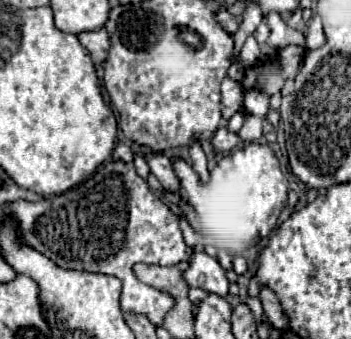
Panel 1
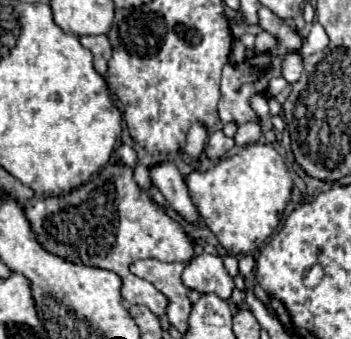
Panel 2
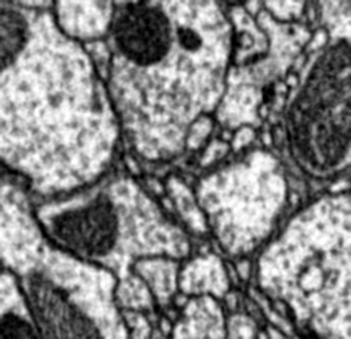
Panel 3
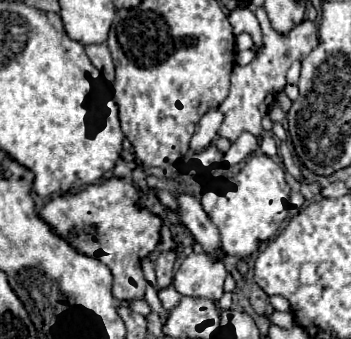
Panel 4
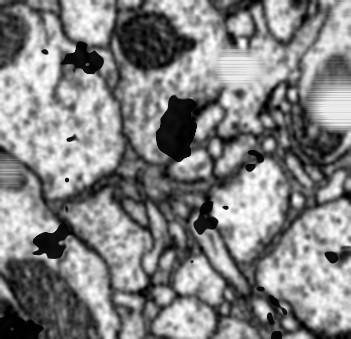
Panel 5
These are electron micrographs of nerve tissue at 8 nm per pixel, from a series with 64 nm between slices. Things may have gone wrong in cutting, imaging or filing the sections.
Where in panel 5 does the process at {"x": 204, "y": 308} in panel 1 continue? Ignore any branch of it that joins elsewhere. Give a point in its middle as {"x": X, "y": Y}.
{"x": 186, "y": 321}

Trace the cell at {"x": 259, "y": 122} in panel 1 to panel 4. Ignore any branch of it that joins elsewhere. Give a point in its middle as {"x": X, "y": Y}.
{"x": 247, "y": 144}

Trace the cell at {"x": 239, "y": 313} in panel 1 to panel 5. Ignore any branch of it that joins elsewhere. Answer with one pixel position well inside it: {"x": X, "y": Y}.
{"x": 235, "y": 334}

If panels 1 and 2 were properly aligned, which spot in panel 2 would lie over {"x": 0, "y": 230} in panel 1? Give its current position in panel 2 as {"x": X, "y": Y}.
{"x": 1, "y": 229}

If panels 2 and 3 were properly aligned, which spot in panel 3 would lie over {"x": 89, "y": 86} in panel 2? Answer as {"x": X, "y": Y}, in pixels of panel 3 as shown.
{"x": 88, "y": 89}

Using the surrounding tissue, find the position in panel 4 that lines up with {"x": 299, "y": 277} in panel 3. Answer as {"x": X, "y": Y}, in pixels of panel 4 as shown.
{"x": 298, "y": 273}

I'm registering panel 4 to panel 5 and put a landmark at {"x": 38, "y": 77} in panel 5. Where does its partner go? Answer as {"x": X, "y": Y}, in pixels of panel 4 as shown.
{"x": 43, "y": 76}

